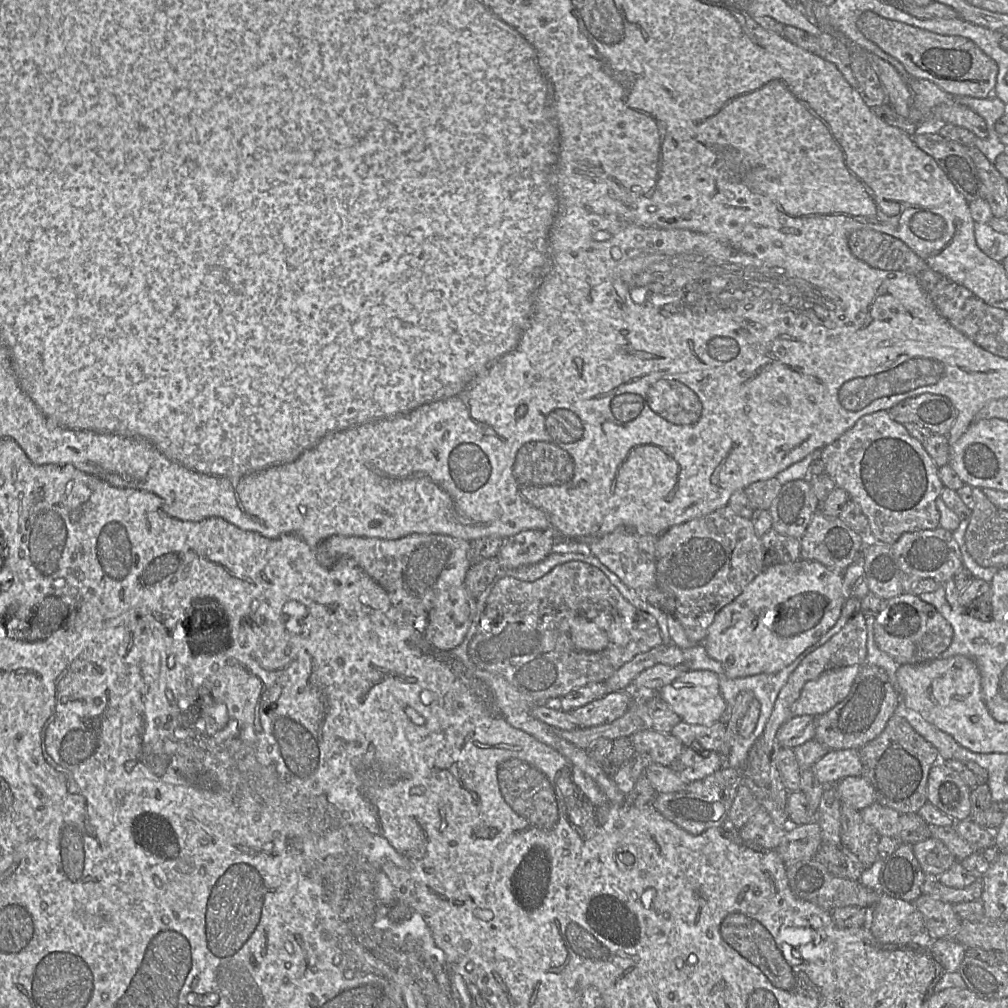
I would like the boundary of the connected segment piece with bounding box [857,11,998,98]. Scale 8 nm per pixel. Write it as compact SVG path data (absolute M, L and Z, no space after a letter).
M872 11L861 14L857 26L868 40L900 61L914 78L927 79L954 97L987 98L994 92L998 65L968 38L936 34L883 18Z

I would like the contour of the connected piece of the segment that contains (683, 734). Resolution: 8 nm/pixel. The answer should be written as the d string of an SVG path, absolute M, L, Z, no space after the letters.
M680 721L670 734L678 738L685 747L720 752L725 739L726 725L719 721L710 726Z

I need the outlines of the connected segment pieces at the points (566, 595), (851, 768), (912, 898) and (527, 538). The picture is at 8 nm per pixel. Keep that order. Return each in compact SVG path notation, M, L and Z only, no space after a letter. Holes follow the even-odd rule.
M579 561L557 565L534 582L495 576L476 598L473 617L477 619L477 632L469 643L468 654L475 666L503 677L536 700L557 701L588 683L604 682L637 654L662 644L656 620L626 601L600 570ZM575 618L585 618L603 630L608 638L607 646L596 652L577 649L570 636L571 621Z
M859 749L830 750L811 769L824 786L834 785L845 777L860 776L862 763Z
M901 843L898 849L884 860L879 878L883 893L914 903L925 892L930 878L922 870L912 845Z
M525 530L504 539L496 558L505 569L534 565L551 553L556 540L549 531Z

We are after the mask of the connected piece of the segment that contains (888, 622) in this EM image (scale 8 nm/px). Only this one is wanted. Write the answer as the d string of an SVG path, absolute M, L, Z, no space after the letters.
M912 592L902 593L887 600L874 622L874 640L880 650L899 665L920 664L940 658L950 646L953 628L931 604Z

